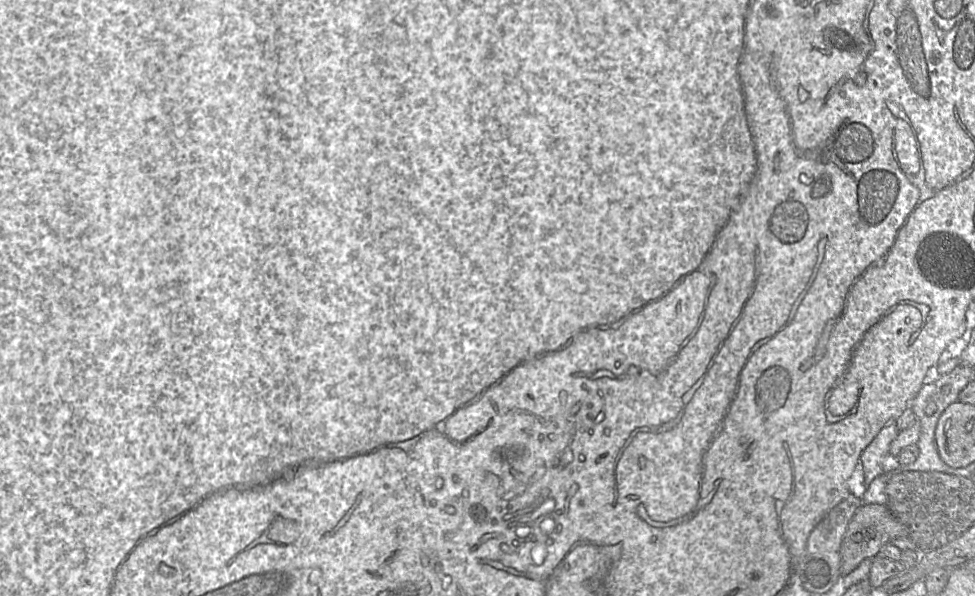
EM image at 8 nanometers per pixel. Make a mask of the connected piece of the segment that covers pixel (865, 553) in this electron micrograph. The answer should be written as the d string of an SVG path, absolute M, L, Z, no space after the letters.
M862 504L850 520L840 548L840 574L846 576L867 559L876 557L882 547L893 539L910 537L908 528L888 509L887 505Z

